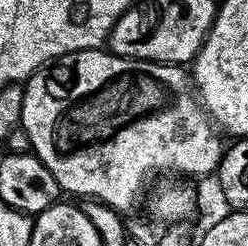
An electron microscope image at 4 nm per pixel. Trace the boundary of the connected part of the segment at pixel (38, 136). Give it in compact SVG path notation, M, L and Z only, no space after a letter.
M108 49L72 51L46 63L36 73L24 80L23 86L25 92L23 93L23 117L20 126L27 133L27 137L31 137L32 154L37 155L39 161L43 161L43 165L47 165L47 169L51 169L51 177L55 177L55 181L60 185L62 192L68 193L70 191L71 194L77 195L76 197L81 199L97 199L100 203L106 203L108 207L113 207L119 212L129 213L128 211L136 205L137 198L140 195L142 198L147 184L154 177L165 177L170 173L177 177L212 175L221 163L223 154L222 136L213 120L209 118L209 112L201 106L184 66L172 63L152 63L146 59L119 57Z

